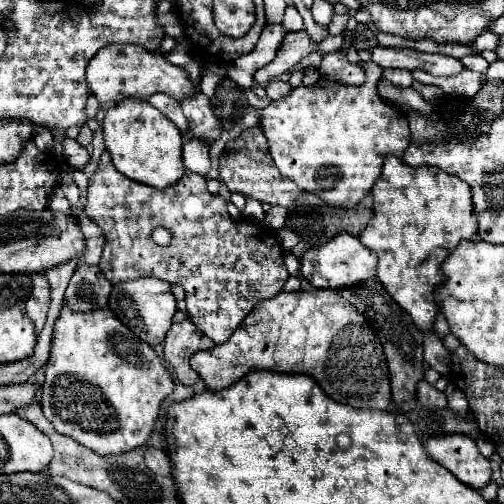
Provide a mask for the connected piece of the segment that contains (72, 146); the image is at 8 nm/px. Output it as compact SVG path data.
M70 138L64 140L64 156L68 164L72 164L74 168L86 168L90 164L90 154L86 152L86 148L78 146L76 140L70 140Z

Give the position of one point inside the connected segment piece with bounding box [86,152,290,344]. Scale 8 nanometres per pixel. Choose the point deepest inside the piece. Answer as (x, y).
(225, 267)

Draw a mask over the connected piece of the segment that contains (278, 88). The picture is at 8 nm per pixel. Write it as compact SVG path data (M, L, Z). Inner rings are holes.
M279 80L271 81L266 86L267 95L271 100L278 100L283 98L284 96L287 96L291 91L292 88L288 82L282 82Z

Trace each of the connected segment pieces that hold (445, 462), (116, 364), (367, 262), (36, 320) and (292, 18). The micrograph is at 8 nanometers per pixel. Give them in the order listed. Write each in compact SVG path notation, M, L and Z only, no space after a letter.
M448 434L448 436L428 436L424 442L428 456L450 470L460 482L482 488L490 482L492 470L490 460L484 458L476 442L464 434Z
M62 308L46 364L40 406L54 428L96 454L124 454L144 446L156 426L160 404L174 392L174 380L152 346L140 342L112 310L72 314Z
M342 232L334 236L330 242L326 242L324 246L312 248L302 256L302 276L316 288L342 288L374 278L376 264L378 258L372 250L364 248L364 244L360 244L356 236Z
M34 274L32 278L34 278L34 288L32 288L30 298L26 300L26 314L30 316L30 320L34 324L34 332L40 334L40 330L46 322L48 306L50 306L50 286L42 274Z
M287 6L284 14L283 26L288 32L304 29L303 19L295 6Z

